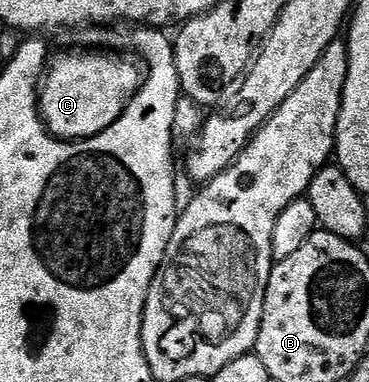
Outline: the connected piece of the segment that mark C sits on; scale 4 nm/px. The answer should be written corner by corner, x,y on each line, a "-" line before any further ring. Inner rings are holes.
116,51
88,52
92,53
53,56
52,66
49,69
47,66
46,76
38,90
40,118
44,120
49,133
61,141
84,141
87,137
106,131
106,127
114,124
140,90
142,69
131,61
131,56

